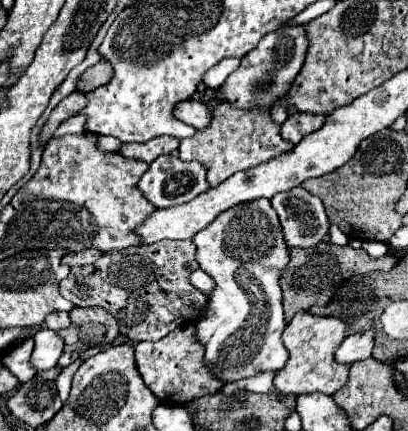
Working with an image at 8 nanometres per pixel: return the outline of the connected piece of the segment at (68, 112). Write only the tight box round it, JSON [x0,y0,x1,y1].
[39,91,87,143]

